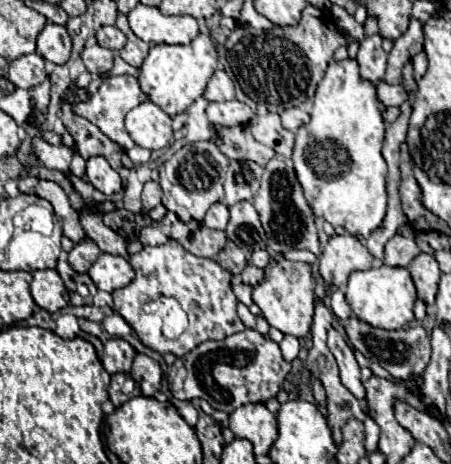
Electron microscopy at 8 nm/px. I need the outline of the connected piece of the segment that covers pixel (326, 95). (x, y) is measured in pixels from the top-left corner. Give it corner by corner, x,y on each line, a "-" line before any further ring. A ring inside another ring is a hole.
333,59
325,71
325,77
317,85
311,121
299,127
295,135
291,159
313,213
331,225
345,227
351,235
369,237
369,233
377,229
385,217
387,163
381,155
383,133
385,123
381,117
381,103
377,99
375,83
361,79
357,59
-
317,143
333,143
335,155
339,155
325,157
329,173
323,177
319,177
311,165
311,151

